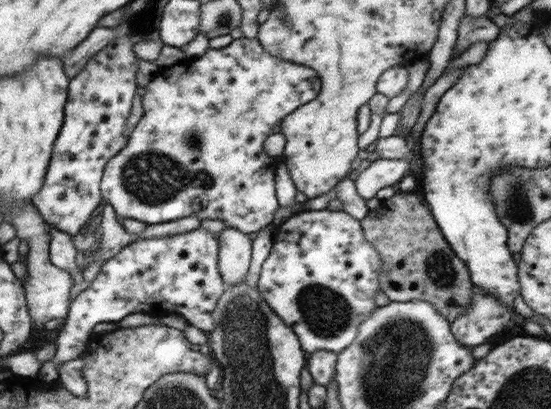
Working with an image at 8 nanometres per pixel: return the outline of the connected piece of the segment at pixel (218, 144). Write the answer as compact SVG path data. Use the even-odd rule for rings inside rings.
M243 37L239 38L239 40L233 40L225 48L209 49L198 59L185 60L175 66L163 69L145 88L146 92L141 96L144 110L142 118L131 133L131 138L129 138L126 146L113 159L107 161L104 168L103 194L113 207L116 215L122 216L124 219L133 218L133 220L145 222L147 225L170 223L183 217L196 216L200 221L203 218L222 220L226 226L239 229L245 234L260 231L267 224L272 224L275 212L280 207L276 198L274 179L270 175L277 161L267 155L267 152L263 149L263 142L267 140L268 136L273 134L273 128L277 124L279 125L279 122L286 118L290 112L303 106L303 104L307 104L307 102L311 102L311 100L315 100L319 96L321 79L319 79L317 71L299 63L292 63L291 61L275 57L265 51L261 42L256 40L256 38Z

